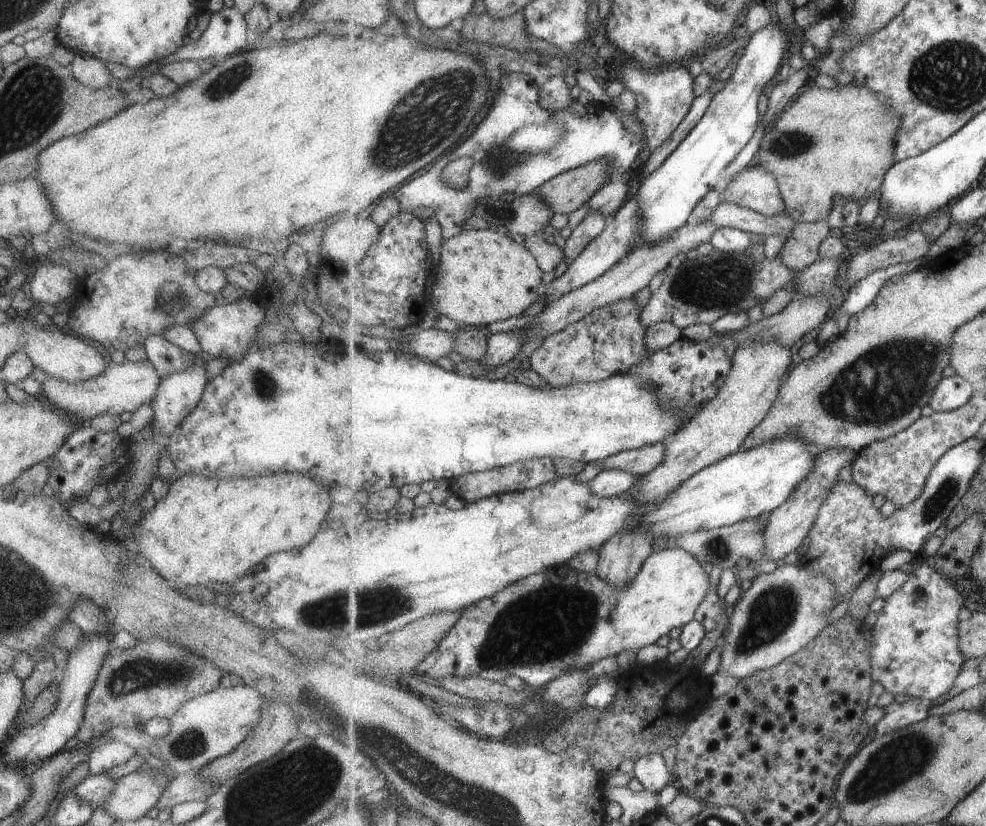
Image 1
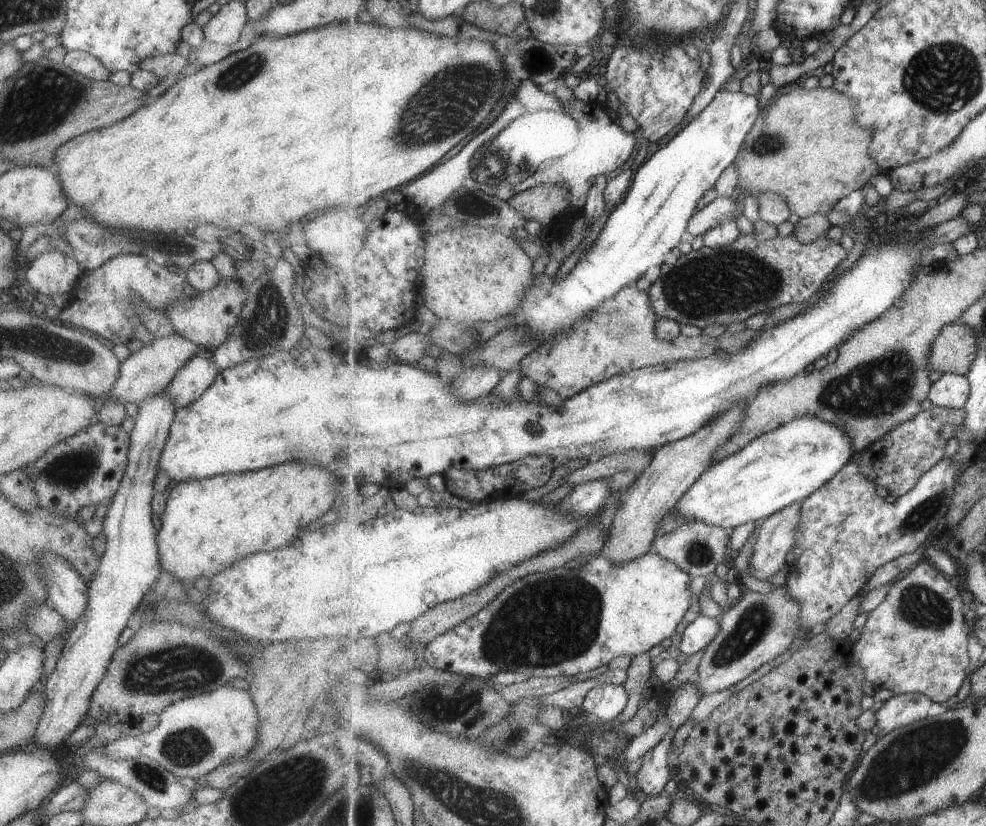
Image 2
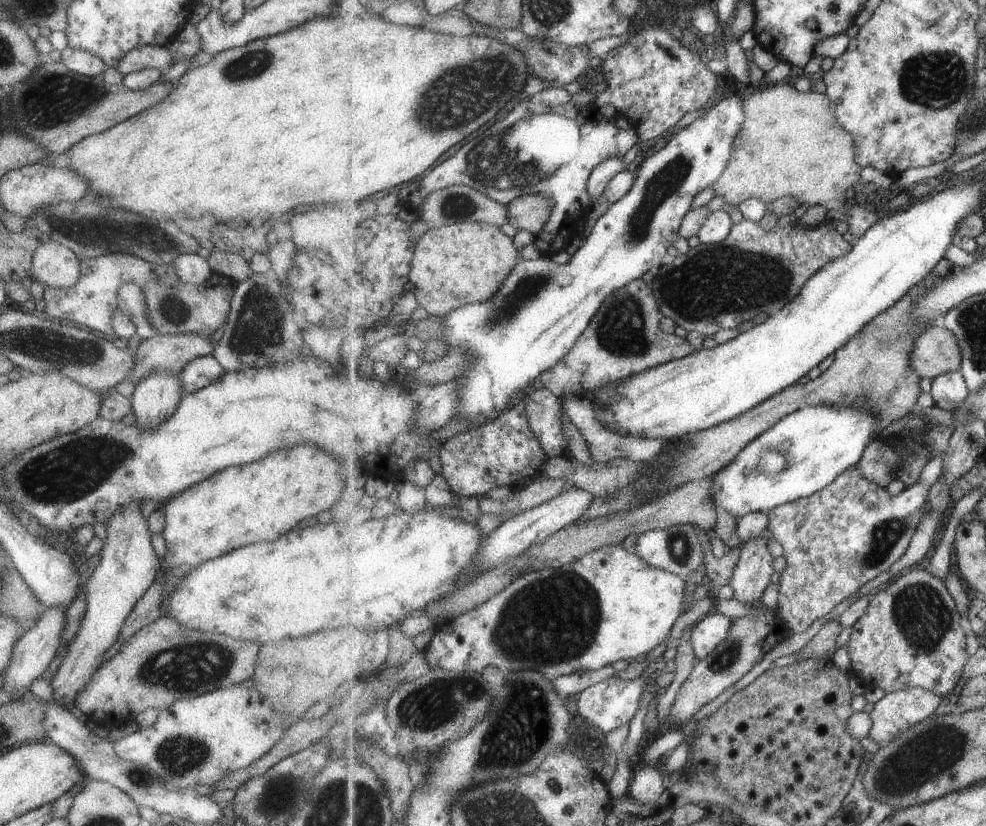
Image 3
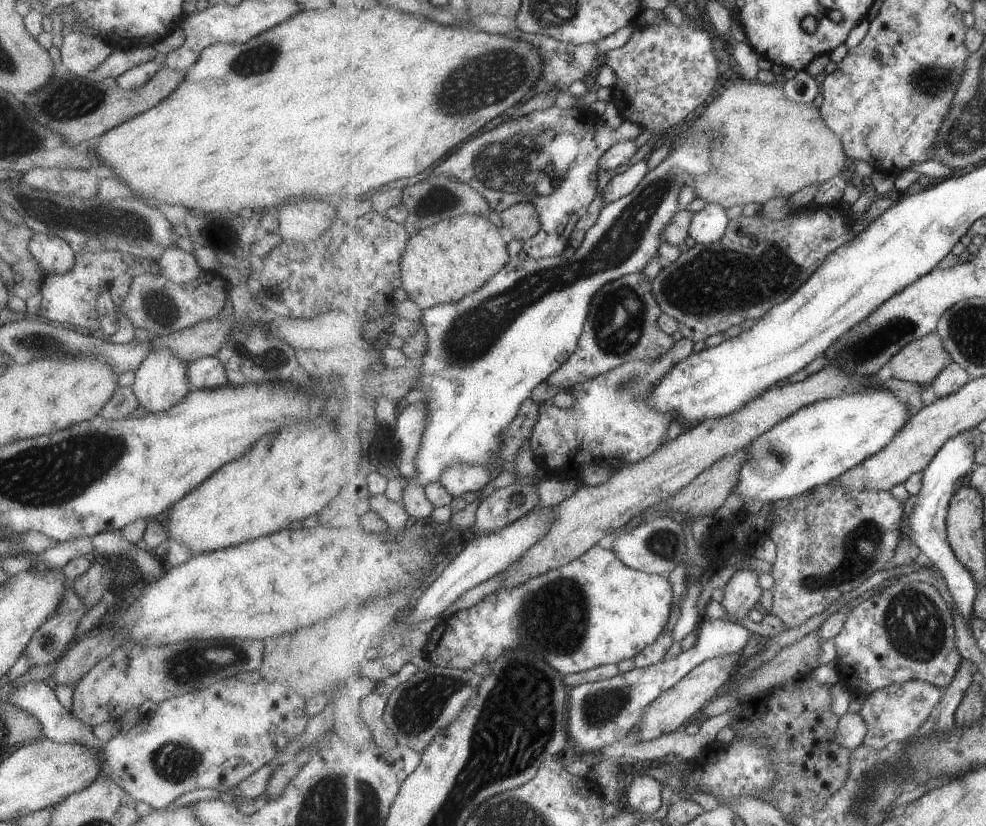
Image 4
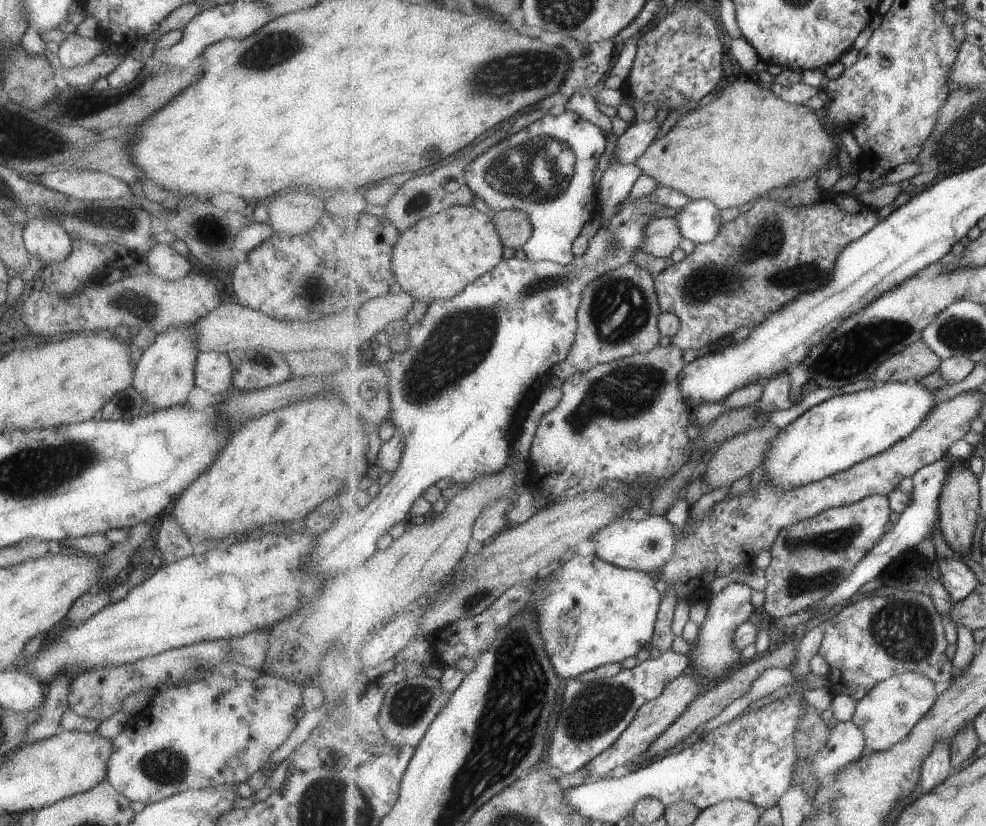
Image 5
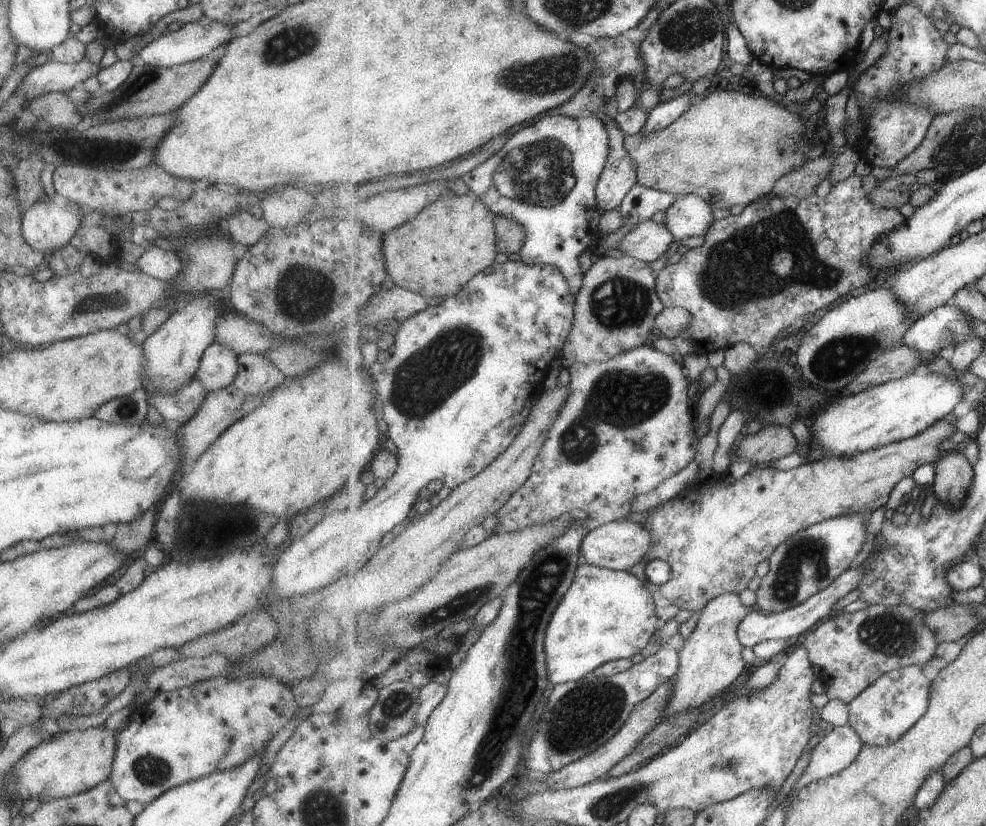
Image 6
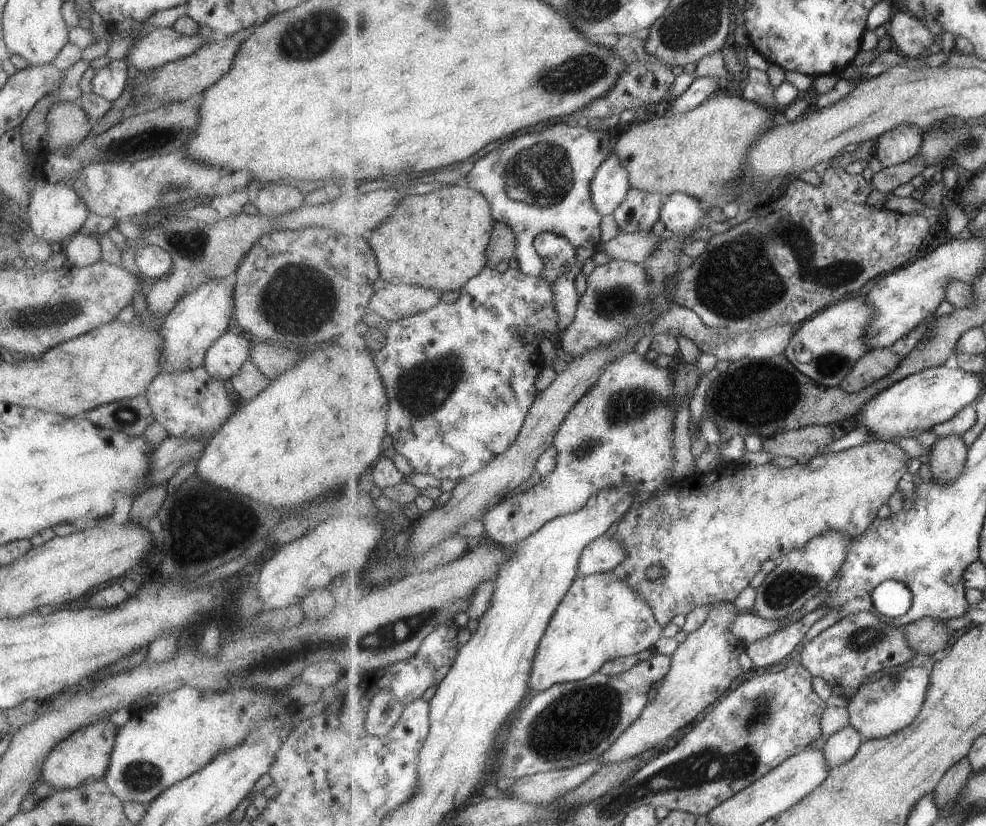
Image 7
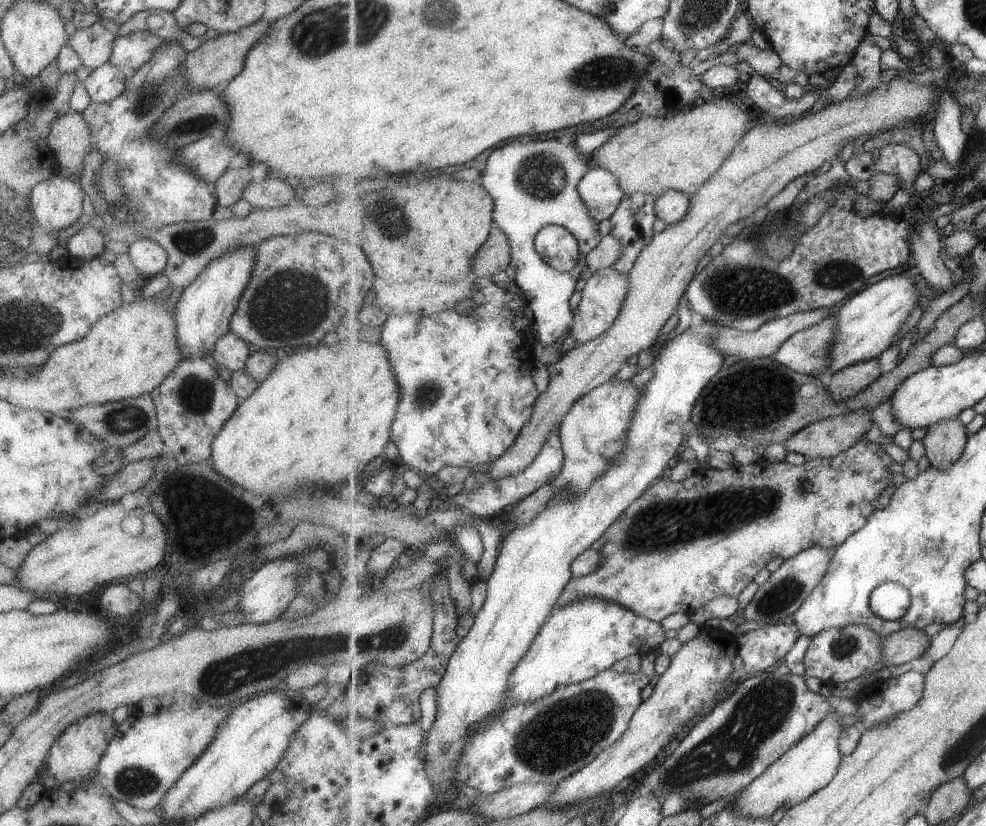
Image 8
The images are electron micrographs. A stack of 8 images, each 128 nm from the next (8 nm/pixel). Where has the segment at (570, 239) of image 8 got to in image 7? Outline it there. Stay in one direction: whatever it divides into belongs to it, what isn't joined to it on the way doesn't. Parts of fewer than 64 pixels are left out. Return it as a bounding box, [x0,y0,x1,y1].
[373,232,577,481]

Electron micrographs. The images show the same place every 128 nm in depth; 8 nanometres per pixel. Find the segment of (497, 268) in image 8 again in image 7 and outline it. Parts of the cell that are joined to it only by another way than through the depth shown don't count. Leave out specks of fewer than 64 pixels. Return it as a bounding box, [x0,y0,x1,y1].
[487,222,517,268]

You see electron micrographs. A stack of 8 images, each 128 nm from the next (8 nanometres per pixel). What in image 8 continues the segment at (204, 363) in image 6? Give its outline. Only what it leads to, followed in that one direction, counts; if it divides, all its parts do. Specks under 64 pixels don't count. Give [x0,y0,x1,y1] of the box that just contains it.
[210,333,252,372]

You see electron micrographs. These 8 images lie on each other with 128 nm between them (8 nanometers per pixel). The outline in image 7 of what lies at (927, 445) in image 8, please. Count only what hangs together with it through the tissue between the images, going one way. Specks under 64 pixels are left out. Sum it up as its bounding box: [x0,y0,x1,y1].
[927,434,969,486]

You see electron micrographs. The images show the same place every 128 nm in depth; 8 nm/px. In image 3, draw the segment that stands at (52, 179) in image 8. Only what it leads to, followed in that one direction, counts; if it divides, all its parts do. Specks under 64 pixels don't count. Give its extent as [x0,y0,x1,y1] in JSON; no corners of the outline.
[30,241,79,287]

